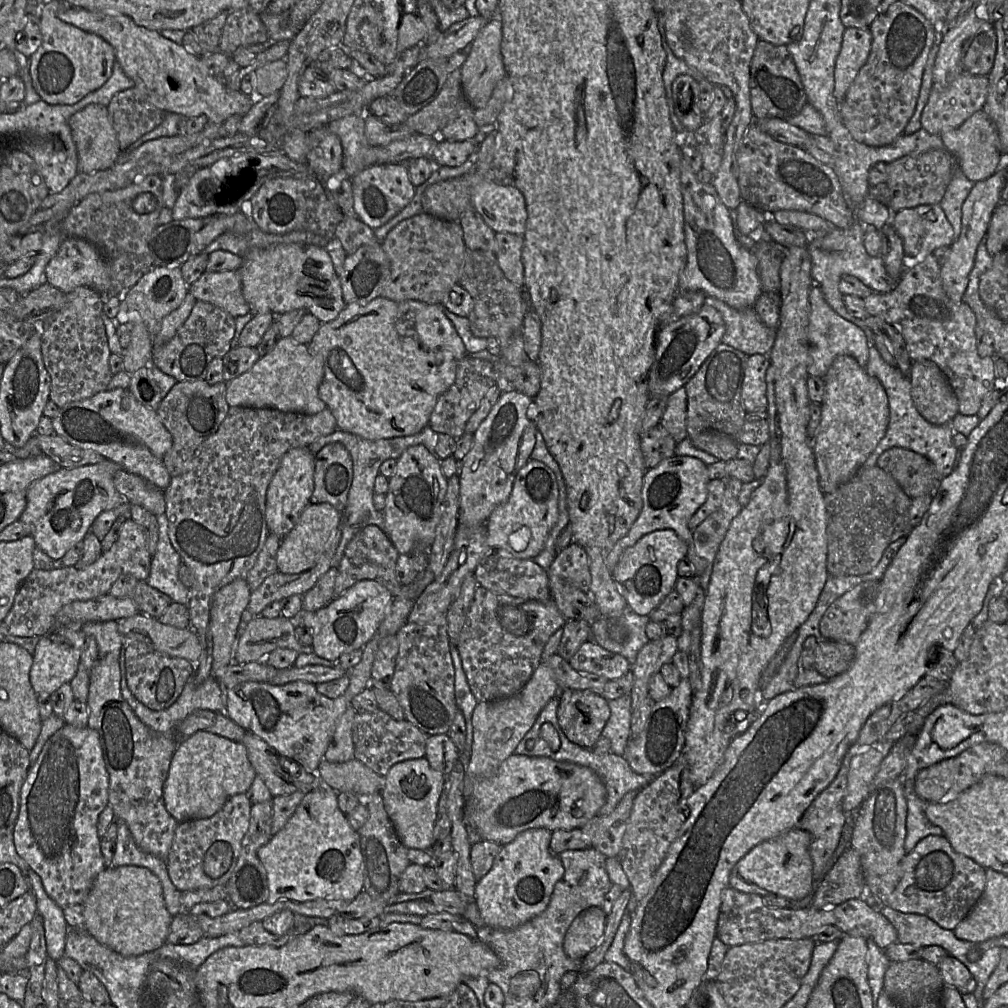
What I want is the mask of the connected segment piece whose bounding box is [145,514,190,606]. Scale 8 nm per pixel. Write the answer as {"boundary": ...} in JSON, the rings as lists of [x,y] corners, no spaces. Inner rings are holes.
{"boundary":[[[166,514],[158,515],[157,522],[159,527],[157,549],[152,555],[150,573],[145,582],[167,594],[173,603],[188,606],[190,589],[184,586],[178,577],[179,567],[183,562],[170,541]]]}

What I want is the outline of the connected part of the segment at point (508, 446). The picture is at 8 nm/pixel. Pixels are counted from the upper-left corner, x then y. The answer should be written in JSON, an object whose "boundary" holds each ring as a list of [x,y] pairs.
{"boundary":[[[505,389],[488,416],[474,433],[473,444],[460,463],[460,505],[458,524],[486,524],[491,513],[509,498],[518,471],[530,460],[535,446],[536,424],[527,416],[533,399]]]}

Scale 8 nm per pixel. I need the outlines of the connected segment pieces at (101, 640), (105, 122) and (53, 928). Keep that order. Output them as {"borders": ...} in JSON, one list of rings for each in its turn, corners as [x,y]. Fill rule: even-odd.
{"borders":[[[[118,621],[89,622],[81,630],[85,637],[93,636],[96,639],[99,658],[111,653],[119,661],[124,638],[118,630]]],[[[88,104],[74,113],[68,123],[77,150],[78,172],[89,174],[104,171],[117,162],[121,150],[106,106]]],[[[31,868],[26,879],[37,902],[37,915],[43,920],[47,956],[56,962],[65,955],[66,934],[69,929],[62,908],[45,892],[41,878]]]]}

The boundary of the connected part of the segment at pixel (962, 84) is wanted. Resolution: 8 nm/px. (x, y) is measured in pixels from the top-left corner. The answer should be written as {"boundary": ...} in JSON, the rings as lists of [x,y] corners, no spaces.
{"boundary":[[[961,73],[948,85],[933,84],[928,101],[921,114],[921,125],[927,132],[939,135],[942,131],[957,128],[971,115],[983,109],[989,87],[988,75]]]}

